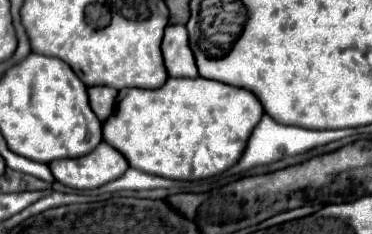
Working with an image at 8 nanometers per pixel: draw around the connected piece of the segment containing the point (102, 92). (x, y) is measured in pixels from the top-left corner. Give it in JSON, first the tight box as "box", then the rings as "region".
{"box":[88,85,118,121],"region":[[[98,85],[98,87],[88,87],[88,99],[90,99],[90,107],[92,111],[96,111],[96,117],[100,121],[106,121],[106,117],[112,113],[114,101],[116,101],[118,91],[106,85]]]}

